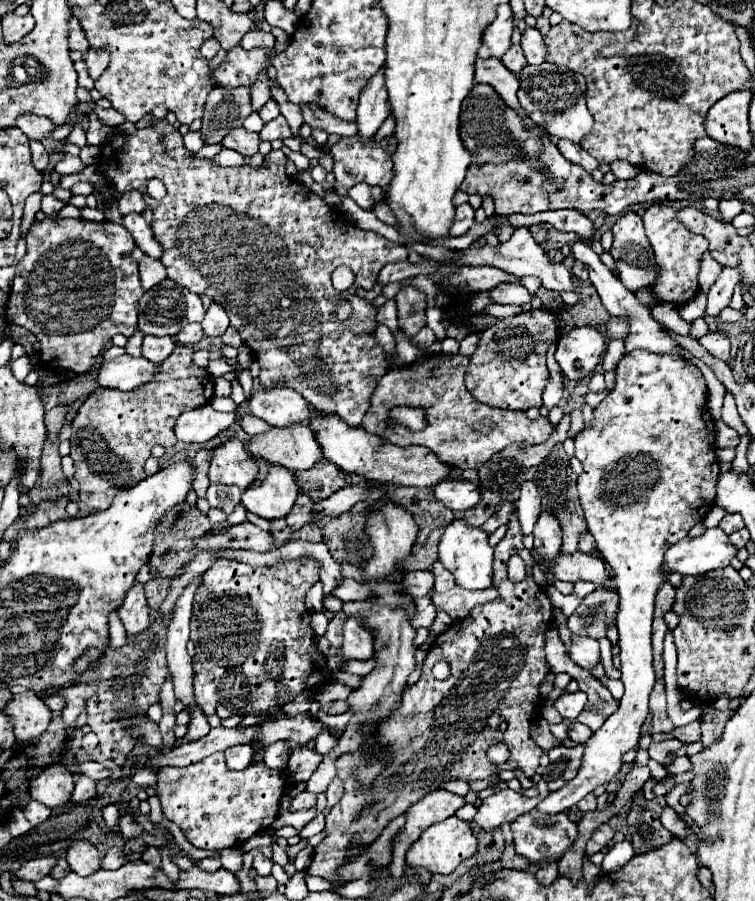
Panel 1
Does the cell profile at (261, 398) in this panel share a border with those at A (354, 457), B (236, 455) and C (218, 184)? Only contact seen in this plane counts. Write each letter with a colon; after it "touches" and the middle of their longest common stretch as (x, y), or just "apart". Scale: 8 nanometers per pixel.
A: touches (309, 415)
B: apart
C: touches (294, 391)

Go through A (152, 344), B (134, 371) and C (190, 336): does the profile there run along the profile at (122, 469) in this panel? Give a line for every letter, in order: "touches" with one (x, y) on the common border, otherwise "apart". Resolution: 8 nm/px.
A: touches (168, 356)
B: touches (131, 389)
C: touches (184, 345)

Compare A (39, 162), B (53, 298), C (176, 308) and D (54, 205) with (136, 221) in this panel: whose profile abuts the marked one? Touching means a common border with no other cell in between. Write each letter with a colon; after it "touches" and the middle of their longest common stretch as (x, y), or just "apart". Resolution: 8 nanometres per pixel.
A: apart
B: touches (130, 234)
C: apart
D: apart

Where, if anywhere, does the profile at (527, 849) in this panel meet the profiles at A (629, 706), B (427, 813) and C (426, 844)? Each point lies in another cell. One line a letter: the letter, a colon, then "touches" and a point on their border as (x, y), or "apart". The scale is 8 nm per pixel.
A: touches (549, 813)
B: apart
C: apart

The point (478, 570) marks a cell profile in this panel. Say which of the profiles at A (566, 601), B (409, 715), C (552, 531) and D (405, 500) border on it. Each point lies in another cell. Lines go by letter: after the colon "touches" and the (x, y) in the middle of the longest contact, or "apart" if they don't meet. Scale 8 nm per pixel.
A: apart
B: touches (492, 566)
C: apart
D: touches (441, 537)

